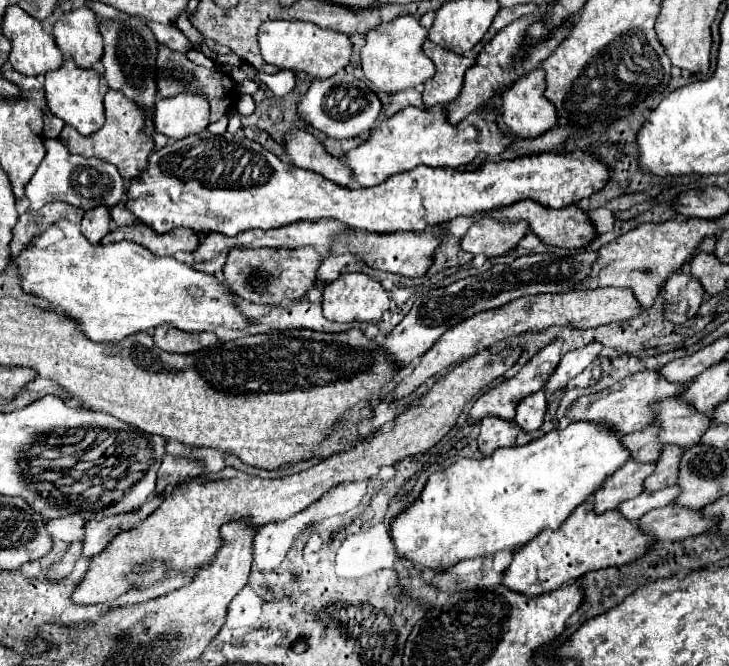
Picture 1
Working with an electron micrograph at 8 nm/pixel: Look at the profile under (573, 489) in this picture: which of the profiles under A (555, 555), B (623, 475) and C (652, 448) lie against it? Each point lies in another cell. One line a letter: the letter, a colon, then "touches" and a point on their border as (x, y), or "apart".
A: touches (550, 529)
B: touches (608, 475)
C: touches (624, 447)

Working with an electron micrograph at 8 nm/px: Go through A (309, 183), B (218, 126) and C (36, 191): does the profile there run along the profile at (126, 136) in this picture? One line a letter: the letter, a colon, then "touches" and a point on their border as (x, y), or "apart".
A: touches (146, 167)
B: apart
C: touches (92, 156)

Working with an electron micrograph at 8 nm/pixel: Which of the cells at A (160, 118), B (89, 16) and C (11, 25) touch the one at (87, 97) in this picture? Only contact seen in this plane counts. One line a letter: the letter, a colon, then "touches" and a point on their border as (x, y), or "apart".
A: apart
B: touches (77, 62)
C: touches (57, 68)

